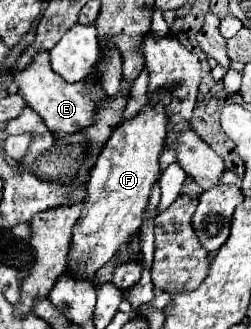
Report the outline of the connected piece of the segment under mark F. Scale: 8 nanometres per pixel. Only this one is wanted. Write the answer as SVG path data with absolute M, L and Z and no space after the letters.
M164 92L164 98L156 106L146 104L146 108L136 118L132 118L132 120L124 122L120 128L116 128L112 132L112 136L108 138L108 142L104 144L104 148L102 148L102 152L100 152L94 168L90 170L86 204L84 204L84 210L82 210L82 218L74 226L74 238L72 238L72 246L70 246L70 252L68 252L68 274L72 274L74 278L78 278L78 280L90 280L104 264L108 264L110 260L114 260L118 248L132 234L136 234L140 230L150 190L152 190L154 182L160 176L158 158L162 154L166 132L168 132L168 116L164 116L164 104L170 102L168 96L170 94Z

